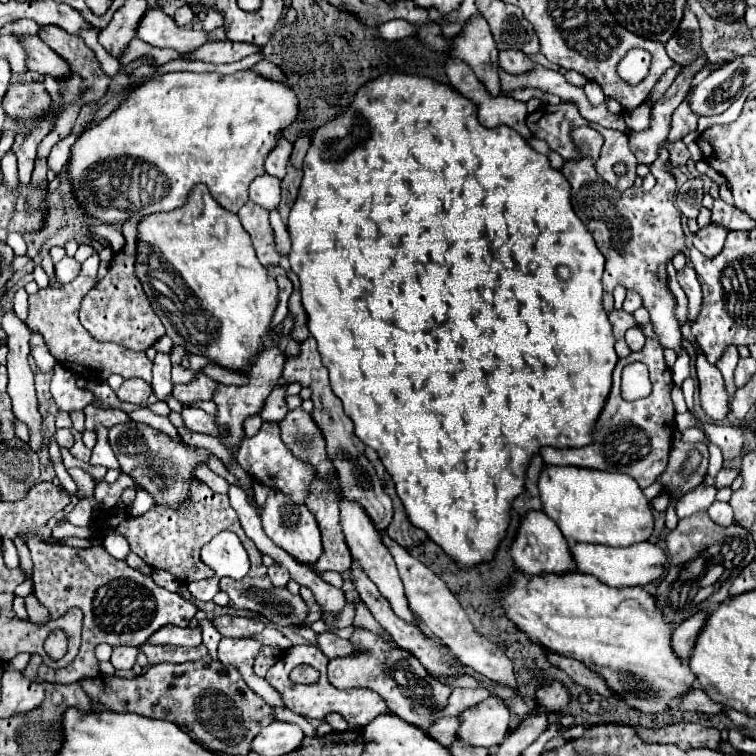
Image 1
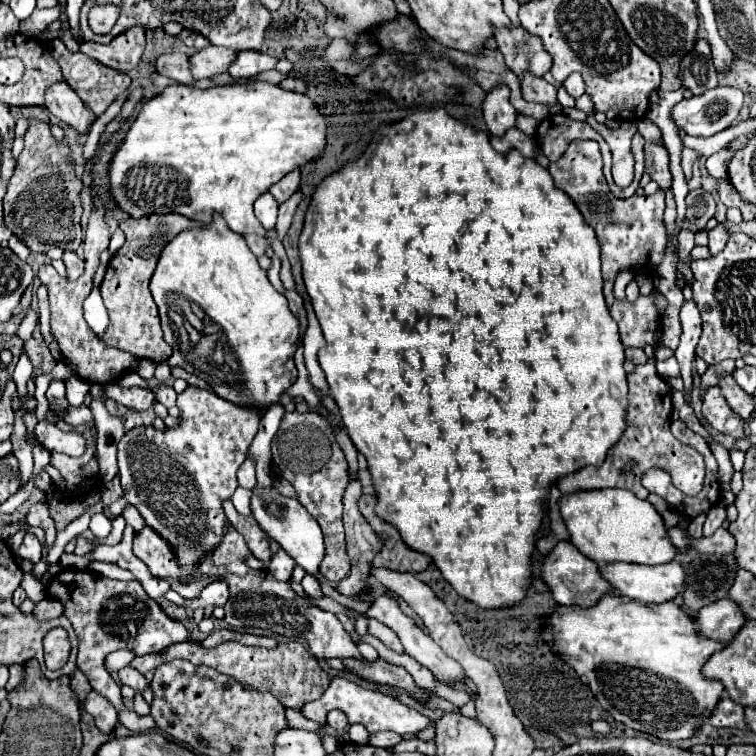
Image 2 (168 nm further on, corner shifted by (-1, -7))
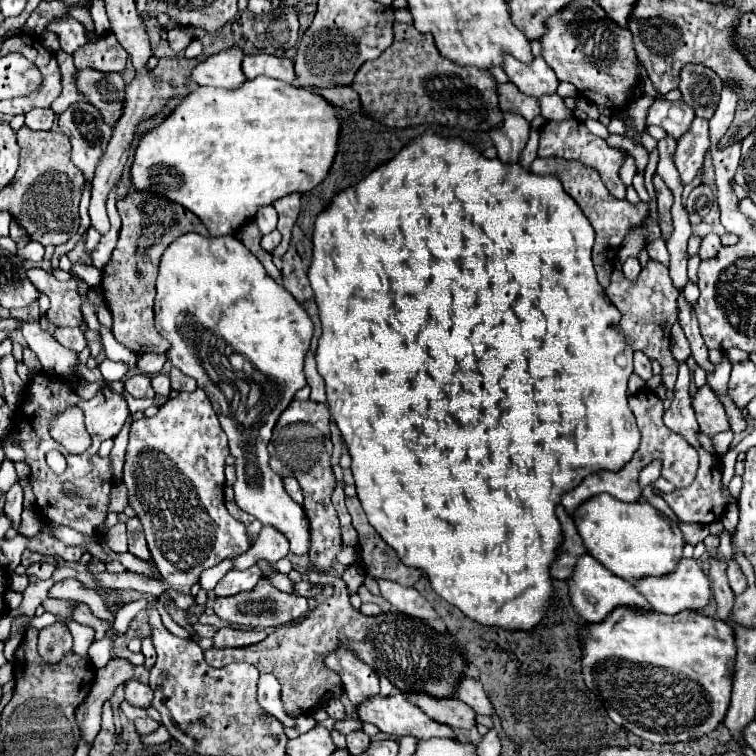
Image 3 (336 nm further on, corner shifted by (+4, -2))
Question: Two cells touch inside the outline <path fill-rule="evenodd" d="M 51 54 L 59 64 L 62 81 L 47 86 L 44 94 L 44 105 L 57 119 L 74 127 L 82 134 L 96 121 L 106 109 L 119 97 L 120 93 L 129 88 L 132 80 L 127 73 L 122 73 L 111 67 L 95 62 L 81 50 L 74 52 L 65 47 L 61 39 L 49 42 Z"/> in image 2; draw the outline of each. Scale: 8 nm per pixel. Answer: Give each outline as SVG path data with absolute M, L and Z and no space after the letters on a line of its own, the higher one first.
M60 38L49 42L49 46L51 54L54 55L55 61L61 68L62 80L66 81L68 86L71 86L76 95L79 95L79 98L82 99L88 111L94 113L97 118L119 97L120 93L129 88L132 82L127 73L103 66L102 63L95 62L81 50L77 53L69 51Z
M64 80L47 86L44 105L53 116L74 127L80 134L96 121L94 113L88 111L79 95Z

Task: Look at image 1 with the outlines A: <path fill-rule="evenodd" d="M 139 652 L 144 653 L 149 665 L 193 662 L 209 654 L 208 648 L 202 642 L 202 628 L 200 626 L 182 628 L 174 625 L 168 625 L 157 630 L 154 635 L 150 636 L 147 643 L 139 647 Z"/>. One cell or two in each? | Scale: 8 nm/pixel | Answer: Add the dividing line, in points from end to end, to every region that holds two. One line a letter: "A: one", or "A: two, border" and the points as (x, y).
A: two, border (147, 643), (182, 646), (202, 644)

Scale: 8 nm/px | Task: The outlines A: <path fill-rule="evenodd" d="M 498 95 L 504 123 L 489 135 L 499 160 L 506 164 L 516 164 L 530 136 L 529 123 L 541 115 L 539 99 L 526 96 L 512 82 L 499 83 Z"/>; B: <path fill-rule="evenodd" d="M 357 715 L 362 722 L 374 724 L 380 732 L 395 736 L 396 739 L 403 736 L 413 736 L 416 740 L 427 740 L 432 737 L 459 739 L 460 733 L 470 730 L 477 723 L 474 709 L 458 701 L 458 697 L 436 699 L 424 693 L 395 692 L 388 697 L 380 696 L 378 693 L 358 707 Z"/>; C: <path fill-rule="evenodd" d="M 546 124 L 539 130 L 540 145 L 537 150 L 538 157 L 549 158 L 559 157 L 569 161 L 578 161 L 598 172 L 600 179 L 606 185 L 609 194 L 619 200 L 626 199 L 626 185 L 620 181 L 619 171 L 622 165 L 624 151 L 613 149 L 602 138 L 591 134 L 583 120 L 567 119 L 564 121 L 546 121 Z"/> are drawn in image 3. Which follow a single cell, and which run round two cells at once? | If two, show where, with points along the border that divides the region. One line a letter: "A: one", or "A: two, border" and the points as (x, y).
A: two, border (503, 112), (517, 113), (529, 122)
B: two, border (404, 694), (408, 700), (417, 705), (430, 717), (438, 722), (446, 723), (460, 732)
C: one

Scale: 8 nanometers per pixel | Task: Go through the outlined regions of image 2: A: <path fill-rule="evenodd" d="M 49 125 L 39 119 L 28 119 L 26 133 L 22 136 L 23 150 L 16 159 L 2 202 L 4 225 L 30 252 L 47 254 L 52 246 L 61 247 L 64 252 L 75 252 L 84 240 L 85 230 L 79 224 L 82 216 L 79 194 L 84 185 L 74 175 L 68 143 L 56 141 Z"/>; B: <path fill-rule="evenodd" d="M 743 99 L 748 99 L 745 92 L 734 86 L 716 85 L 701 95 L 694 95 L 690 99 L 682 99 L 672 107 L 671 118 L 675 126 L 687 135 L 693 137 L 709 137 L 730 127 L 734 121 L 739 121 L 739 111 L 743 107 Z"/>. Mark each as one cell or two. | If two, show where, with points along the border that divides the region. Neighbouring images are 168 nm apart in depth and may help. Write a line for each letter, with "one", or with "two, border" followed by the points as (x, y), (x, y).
A: one
B: one

